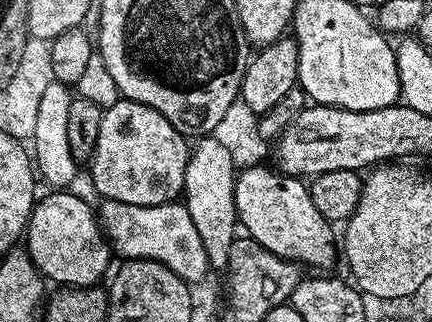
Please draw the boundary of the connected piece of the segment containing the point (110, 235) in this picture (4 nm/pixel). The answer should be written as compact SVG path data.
M105 198L98 204L99 227L103 229L103 236L112 251L120 259L151 258L172 269L188 284L208 277L205 247L182 201L166 202L160 206L142 206Z

